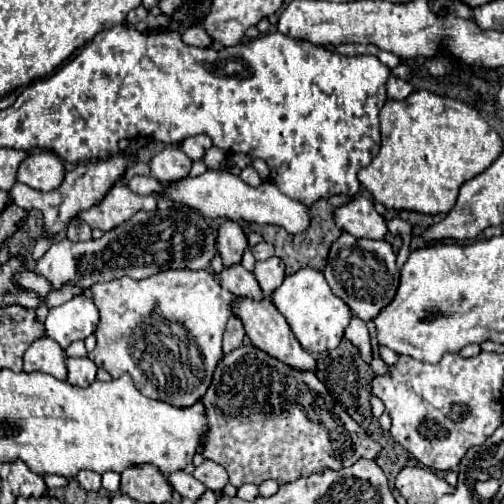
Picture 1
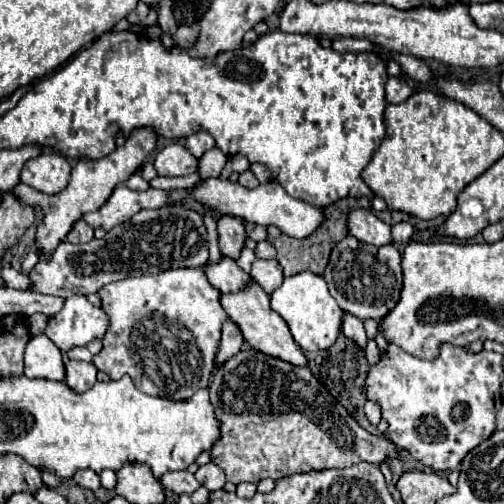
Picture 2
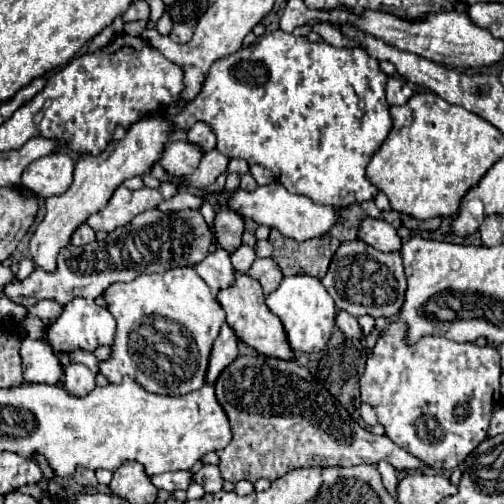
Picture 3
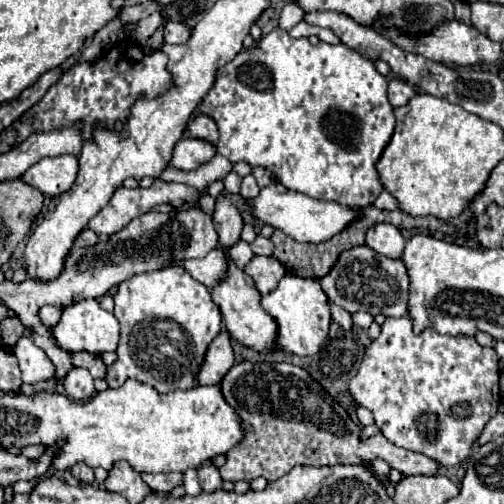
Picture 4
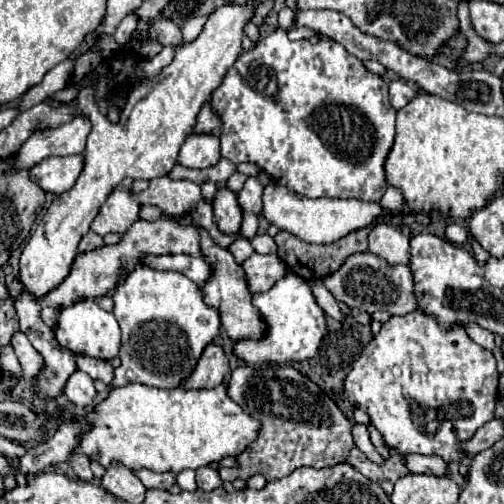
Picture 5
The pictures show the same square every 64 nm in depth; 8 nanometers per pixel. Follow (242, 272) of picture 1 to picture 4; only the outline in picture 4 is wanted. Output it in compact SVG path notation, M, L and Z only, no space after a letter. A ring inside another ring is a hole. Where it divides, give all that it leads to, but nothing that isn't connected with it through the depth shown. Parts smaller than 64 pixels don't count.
M214 248L206 258L182 260L180 266L186 272L190 272L190 276L194 276L198 282L206 284L208 288L214 288L218 282L222 282L226 278L226 268L228 268L226 250Z

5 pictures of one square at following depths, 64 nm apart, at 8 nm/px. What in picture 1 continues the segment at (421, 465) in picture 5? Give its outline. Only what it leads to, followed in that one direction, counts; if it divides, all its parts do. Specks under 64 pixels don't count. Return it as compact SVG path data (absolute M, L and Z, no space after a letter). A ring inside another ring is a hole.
M244 344L224 354L216 366L214 380L208 386L202 402L208 416L208 428L196 452L224 466L230 476L230 484L236 488L246 482L260 486L268 478L276 480L278 484L288 484L292 480L320 474L324 470L340 470L352 466L360 458L374 460L380 452L380 444L376 444L346 414L346 410L330 396L326 386L312 372L294 370L252 344Z

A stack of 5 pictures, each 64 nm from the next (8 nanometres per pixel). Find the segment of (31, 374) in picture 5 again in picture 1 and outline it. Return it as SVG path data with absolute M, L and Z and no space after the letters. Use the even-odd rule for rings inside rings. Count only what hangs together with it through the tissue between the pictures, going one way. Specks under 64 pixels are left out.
M52 338L36 340L24 354L26 372L44 372L58 380L66 380L64 350Z

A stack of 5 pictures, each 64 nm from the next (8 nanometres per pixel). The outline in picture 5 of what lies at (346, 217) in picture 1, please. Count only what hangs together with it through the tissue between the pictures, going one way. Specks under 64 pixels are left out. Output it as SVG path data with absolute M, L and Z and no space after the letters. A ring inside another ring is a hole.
M378 224L368 234L368 250L388 264L410 264L408 258L410 240L400 232L400 228L390 224Z

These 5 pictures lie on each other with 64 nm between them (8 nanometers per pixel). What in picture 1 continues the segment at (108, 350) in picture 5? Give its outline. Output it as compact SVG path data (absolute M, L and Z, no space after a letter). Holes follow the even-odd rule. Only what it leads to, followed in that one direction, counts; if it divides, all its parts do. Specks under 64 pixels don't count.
M80 294L72 300L50 308L46 316L46 336L56 340L62 348L66 348L74 340L84 340L86 336L94 334L100 316L94 302Z

